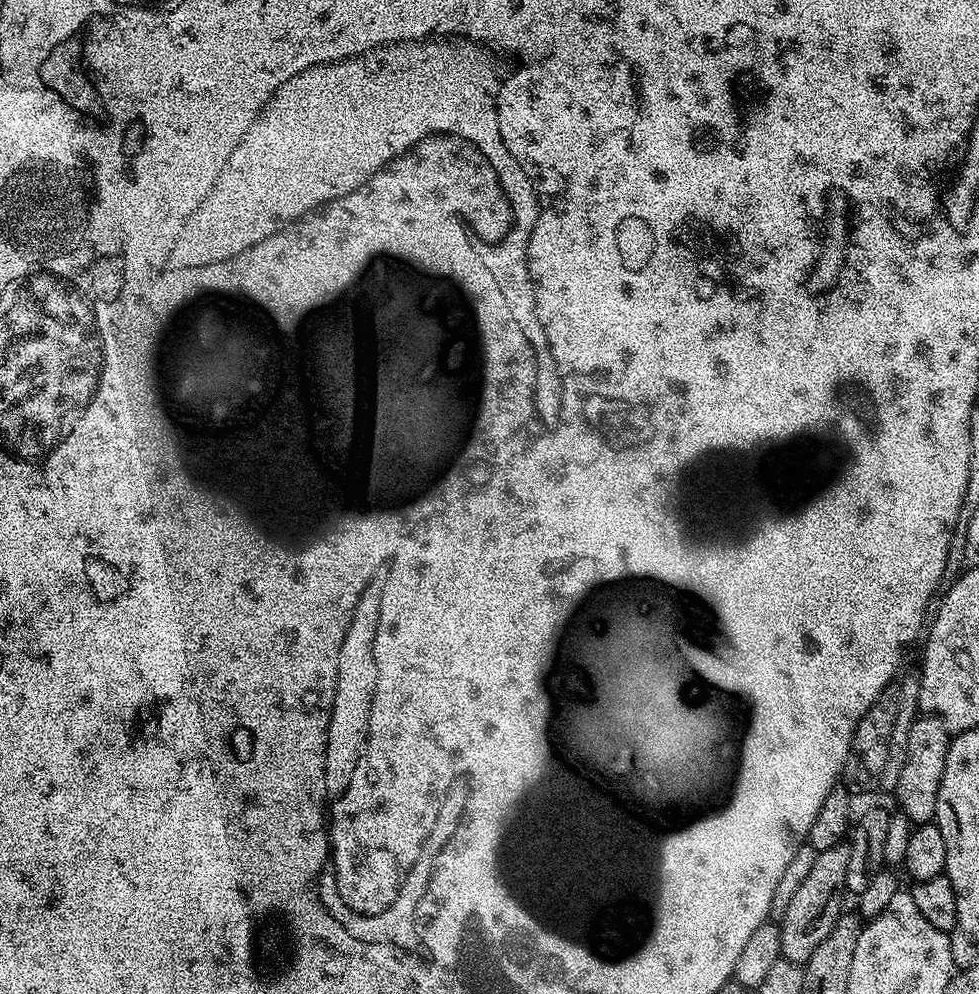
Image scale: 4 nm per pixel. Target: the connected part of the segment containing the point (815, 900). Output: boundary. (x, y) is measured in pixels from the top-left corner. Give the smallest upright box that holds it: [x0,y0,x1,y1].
[778,843,850,965]

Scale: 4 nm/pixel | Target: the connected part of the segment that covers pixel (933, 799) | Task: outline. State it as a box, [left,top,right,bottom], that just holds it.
[894,714,952,825]

